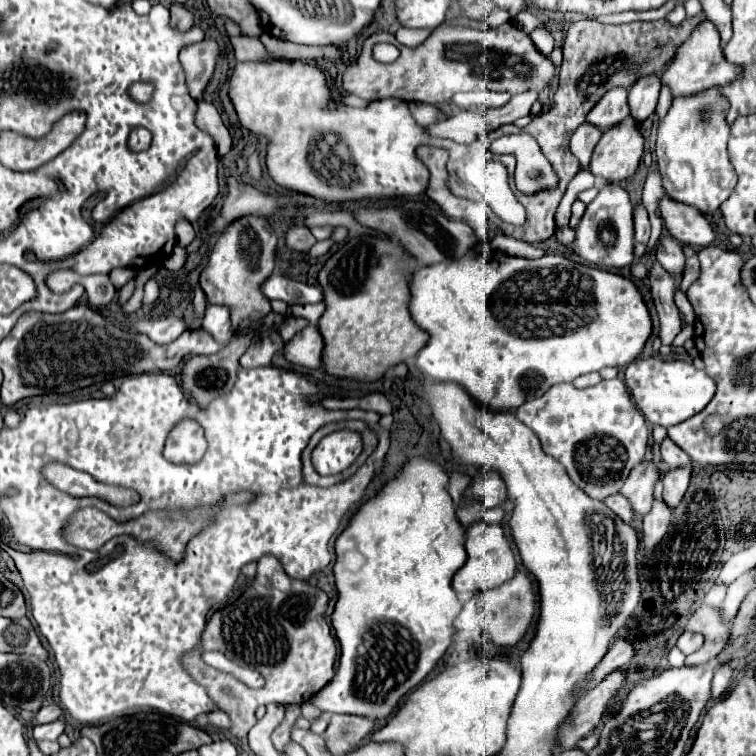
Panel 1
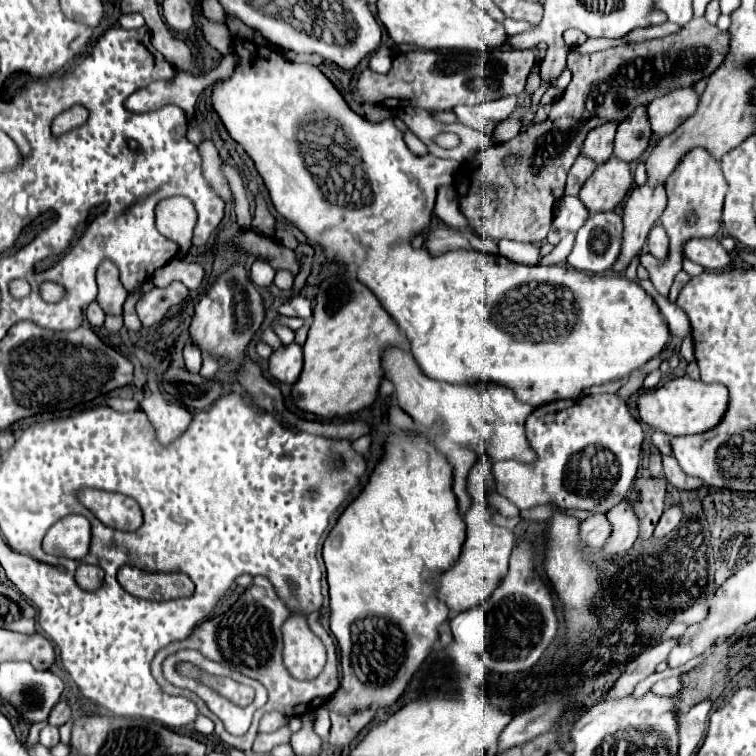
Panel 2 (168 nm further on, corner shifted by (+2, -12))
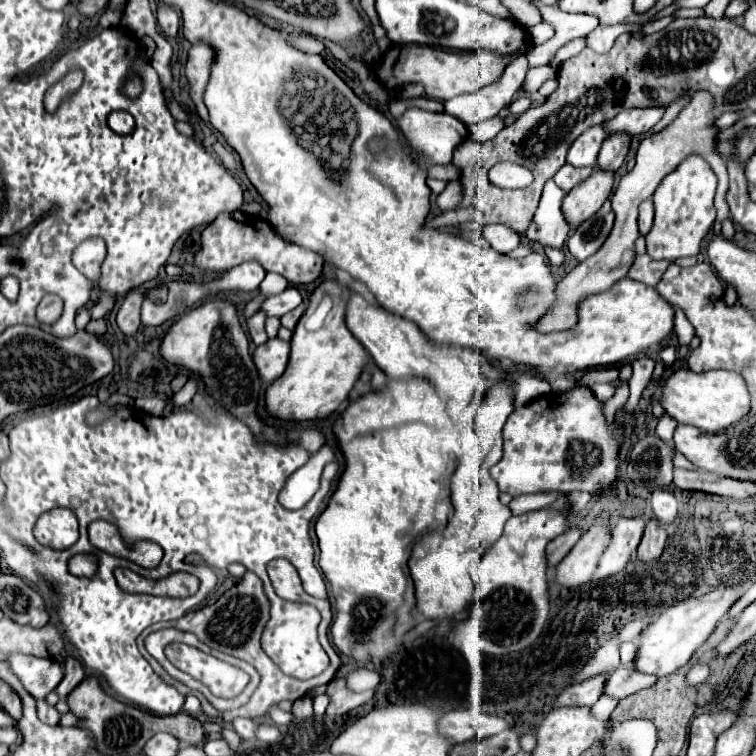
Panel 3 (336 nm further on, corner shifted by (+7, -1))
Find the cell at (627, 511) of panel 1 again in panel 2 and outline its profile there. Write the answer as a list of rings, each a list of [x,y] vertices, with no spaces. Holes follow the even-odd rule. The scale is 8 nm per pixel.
[[[593,514],[579,524],[579,540],[587,550],[597,550],[609,538],[609,520],[605,514]]]

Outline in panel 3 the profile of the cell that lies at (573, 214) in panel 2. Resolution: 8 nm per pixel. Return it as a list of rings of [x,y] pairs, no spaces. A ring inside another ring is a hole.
[[[548,181],[544,185],[538,211],[532,219],[532,225],[526,231],[528,239],[538,241],[540,245],[552,245],[552,247],[562,249],[570,233],[570,225],[564,221],[564,215],[560,209],[564,195],[566,191],[560,189],[554,181]]]

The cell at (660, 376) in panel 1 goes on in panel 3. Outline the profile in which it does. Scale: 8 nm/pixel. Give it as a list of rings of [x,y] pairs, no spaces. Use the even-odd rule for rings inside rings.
[[[678,369],[662,383],[660,405],[664,407],[666,415],[676,419],[678,423],[694,425],[698,429],[704,429],[706,433],[718,433],[740,421],[748,413],[750,395],[744,379],[734,371],[720,369],[694,373],[690,369]]]

